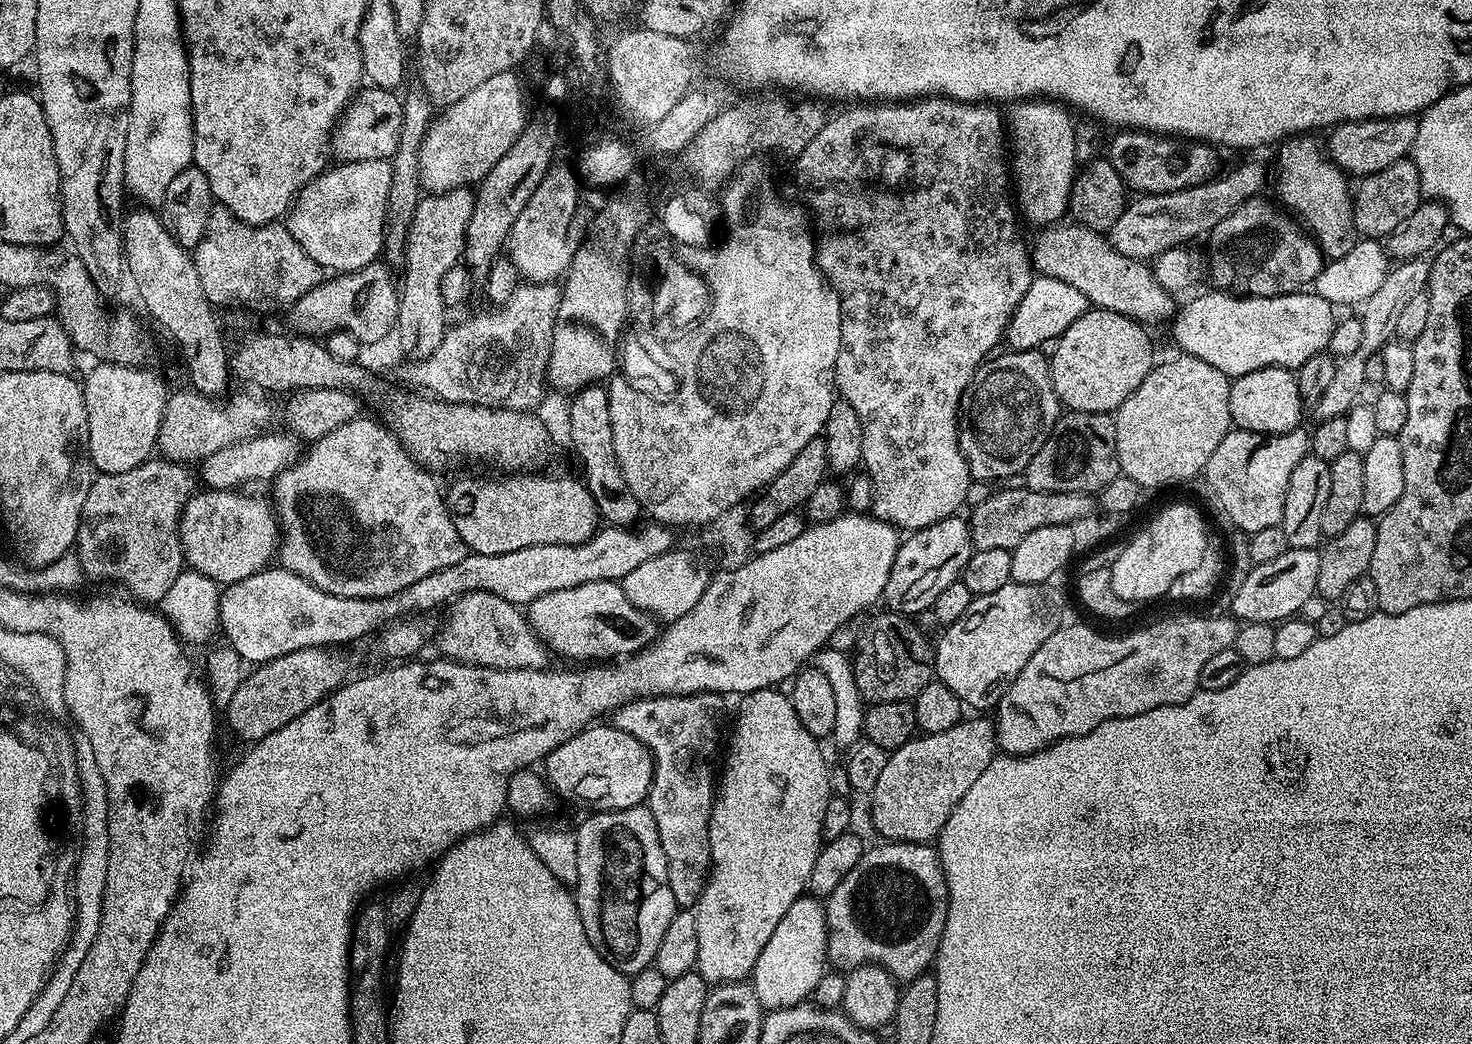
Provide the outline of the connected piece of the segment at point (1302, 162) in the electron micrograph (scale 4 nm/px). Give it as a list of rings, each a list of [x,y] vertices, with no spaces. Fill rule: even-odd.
[[[1312,134],[1291,137],[1279,145],[1274,176],[1279,203],[1288,204],[1296,200],[1295,215],[1302,221],[1320,251],[1328,260],[1342,258],[1351,250],[1358,239],[1352,217],[1353,189],[1348,189],[1349,177],[1326,155],[1325,149]],[[1300,216],[1301,217],[1300,217]],[[1304,219],[1304,220],[1303,220]]]

